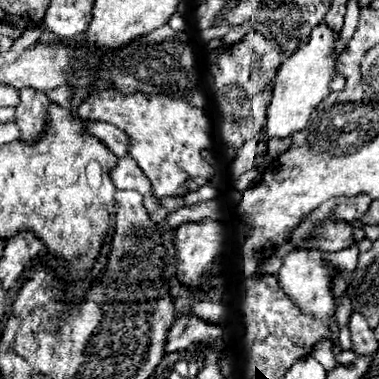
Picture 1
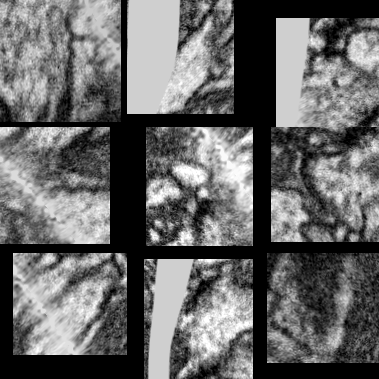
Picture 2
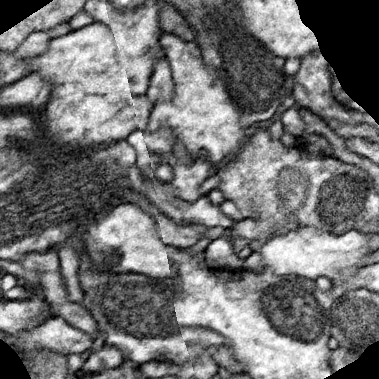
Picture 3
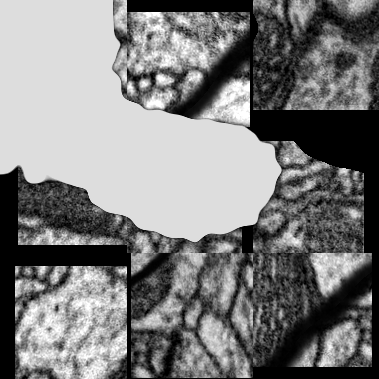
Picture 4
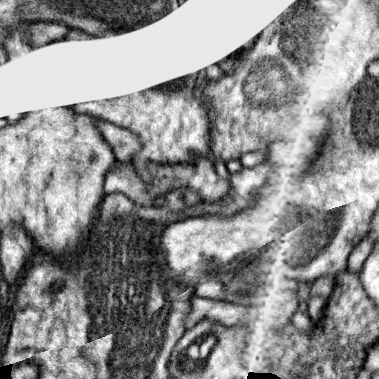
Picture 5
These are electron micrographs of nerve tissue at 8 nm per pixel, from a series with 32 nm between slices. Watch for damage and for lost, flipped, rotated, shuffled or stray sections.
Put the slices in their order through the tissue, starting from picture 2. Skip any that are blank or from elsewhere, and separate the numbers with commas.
2, 1, 3, 5, 4

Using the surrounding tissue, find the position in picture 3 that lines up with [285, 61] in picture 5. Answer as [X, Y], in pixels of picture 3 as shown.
[313, 196]

